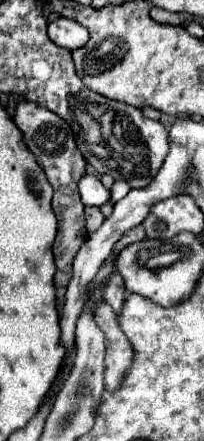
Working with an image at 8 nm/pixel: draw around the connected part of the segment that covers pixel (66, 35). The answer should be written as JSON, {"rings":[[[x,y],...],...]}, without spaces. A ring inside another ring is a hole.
{"rings":[[[58,17],[56,21],[52,21],[48,25],[48,37],[58,47],[64,47],[68,51],[74,51],[74,49],[80,49],[80,47],[86,45],[86,41],[88,41],[88,29],[82,27],[82,25],[78,25],[72,19]]]}

